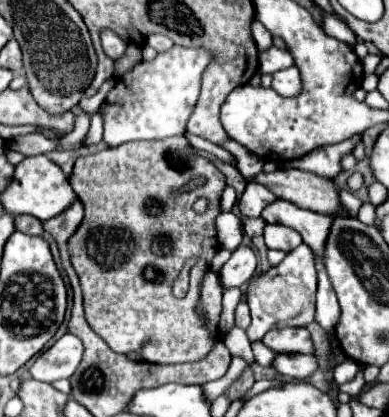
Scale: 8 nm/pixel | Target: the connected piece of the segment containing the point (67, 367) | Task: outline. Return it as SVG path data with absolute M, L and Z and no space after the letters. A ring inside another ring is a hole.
M66 333L50 349L40 353L40 357L30 367L30 375L36 381L44 381L44 383L70 379L76 367L80 365L82 353L84 353L82 341L76 335Z

